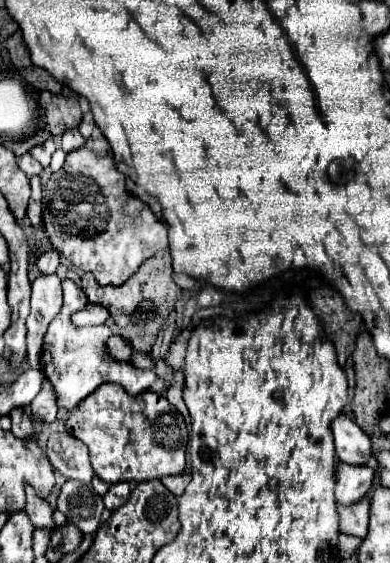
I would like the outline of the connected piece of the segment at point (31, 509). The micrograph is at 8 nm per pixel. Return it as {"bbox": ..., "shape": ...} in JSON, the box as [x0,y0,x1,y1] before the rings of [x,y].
{"bbox":[24,485,54,527],"shape":[[[26,485],[26,507],[24,507],[24,511],[28,513],[34,527],[54,527],[52,507],[48,505],[46,499],[38,497],[30,485]]]}

